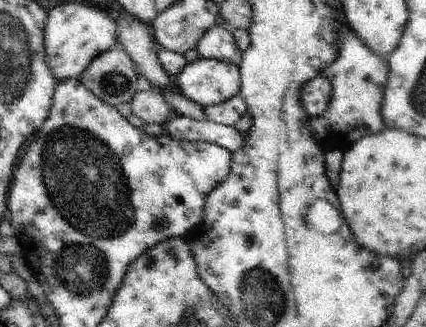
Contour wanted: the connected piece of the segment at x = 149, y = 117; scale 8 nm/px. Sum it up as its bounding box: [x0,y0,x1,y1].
[130,87,174,125]

